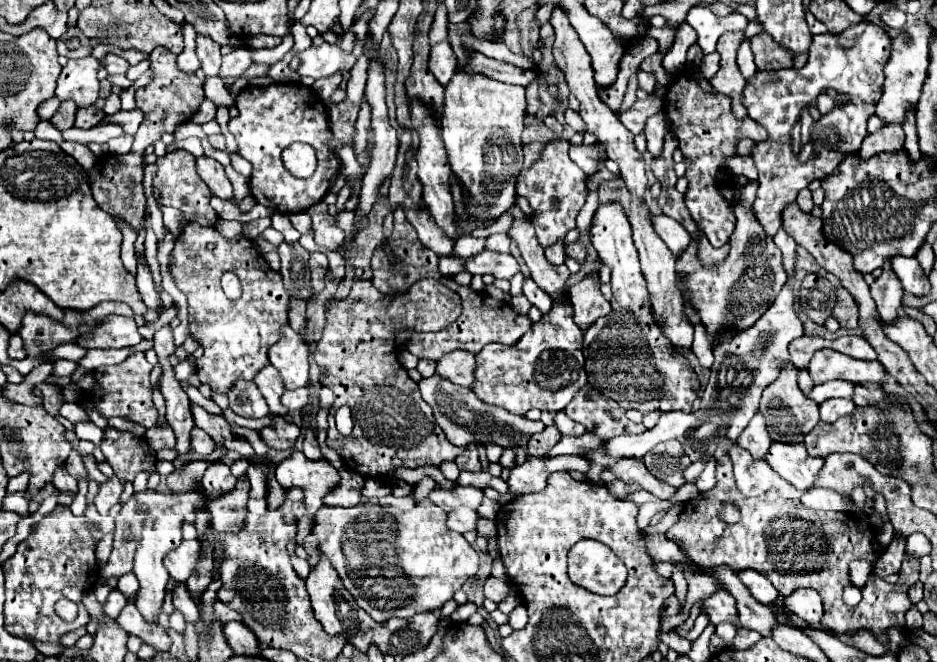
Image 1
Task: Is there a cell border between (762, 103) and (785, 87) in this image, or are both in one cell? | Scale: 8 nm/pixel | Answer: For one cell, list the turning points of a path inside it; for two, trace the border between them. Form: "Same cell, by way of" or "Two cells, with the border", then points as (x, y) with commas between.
Same cell, by way of (771, 89)

